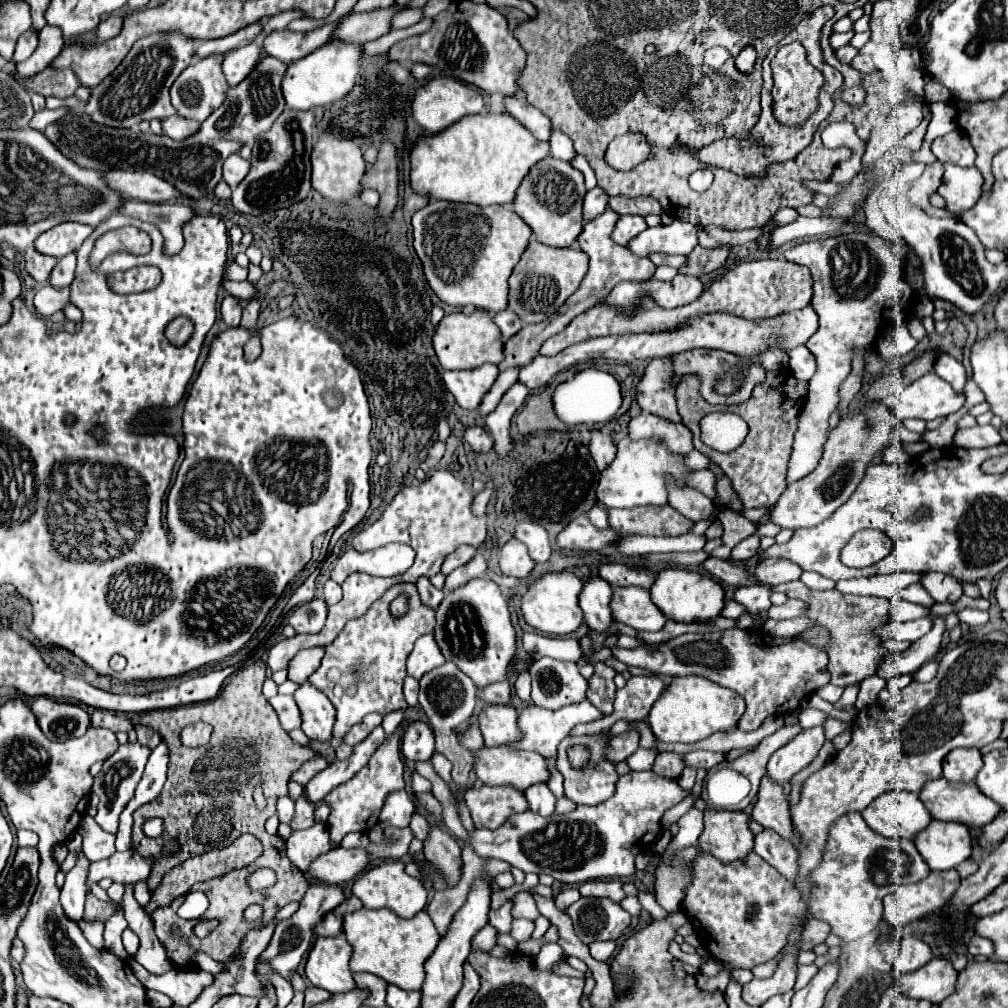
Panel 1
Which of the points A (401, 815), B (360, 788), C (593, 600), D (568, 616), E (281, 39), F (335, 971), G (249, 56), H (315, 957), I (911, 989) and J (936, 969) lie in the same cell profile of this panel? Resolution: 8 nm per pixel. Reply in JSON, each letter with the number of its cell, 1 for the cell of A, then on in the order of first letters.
{"A":1,"B":2,"C":3,"D":4,"E":5,"F":6,"G":7,"H":6,"I":8,"J":8}

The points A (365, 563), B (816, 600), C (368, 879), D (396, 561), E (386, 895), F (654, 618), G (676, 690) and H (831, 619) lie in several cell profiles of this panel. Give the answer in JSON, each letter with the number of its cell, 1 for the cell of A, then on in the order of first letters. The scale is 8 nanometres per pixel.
{"A":1,"B":2,"C":3,"D":1,"E":3,"F":4,"G":5,"H":2}

